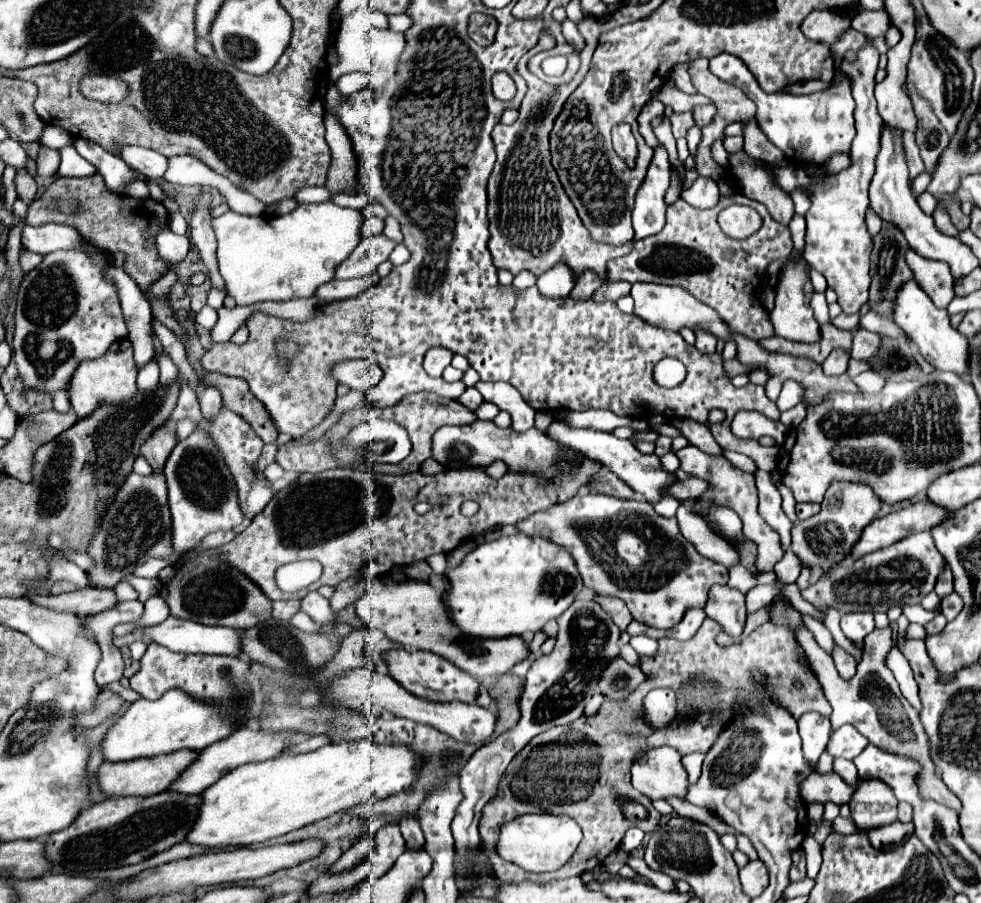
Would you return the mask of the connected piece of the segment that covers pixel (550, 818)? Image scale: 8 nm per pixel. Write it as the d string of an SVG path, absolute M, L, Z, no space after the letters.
M524 814L500 828L500 838L496 842L496 852L502 860L512 862L520 868L530 868L534 874L554 872L562 868L574 854L582 840L580 826L570 816L554 814Z

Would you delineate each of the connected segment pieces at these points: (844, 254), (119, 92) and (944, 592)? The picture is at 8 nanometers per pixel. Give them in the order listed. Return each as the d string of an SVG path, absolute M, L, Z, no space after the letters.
M866 46L858 52L856 62L842 62L840 70L852 78L852 94L856 100L856 138L852 142L852 166L838 174L824 174L822 178L812 178L798 164L776 166L766 164L774 174L774 182L786 194L792 190L804 190L810 196L810 210L806 212L806 250L804 258L826 278L828 286L838 294L838 304L844 314L858 314L860 306L868 300L870 288L870 244L872 236L866 230L866 210L868 210L868 184L874 176L876 154L880 150L880 128L884 120L876 110L874 98L874 74L878 70L878 50Z
M88 74L80 80L80 92L98 102L120 102L128 96L128 84L116 76L104 74Z
M944 562L944 572L940 572L940 580L936 582L936 594L940 596L940 598L944 598L944 596L948 596L950 592L954 592L954 584L952 584L952 572L950 572L950 568L948 568L948 562Z

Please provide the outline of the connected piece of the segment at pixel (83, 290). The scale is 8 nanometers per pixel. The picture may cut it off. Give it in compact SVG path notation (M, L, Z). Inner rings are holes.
M62 250L62 252L52 252L44 256L42 264L24 276L18 296L16 296L14 342L12 342L18 376L24 386L46 392L46 394L66 390L68 380L72 378L72 372L78 368L82 360L98 358L108 350L112 342L126 338L128 328L124 324L116 288L102 274L104 264L108 262L110 260L104 252L98 258L92 258L84 254L82 250L70 250L70 252Z

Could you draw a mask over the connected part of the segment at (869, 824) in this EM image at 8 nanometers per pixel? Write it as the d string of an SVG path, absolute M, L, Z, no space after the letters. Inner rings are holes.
M864 780L850 802L852 820L856 828L864 832L892 824L894 820L898 820L896 804L898 802L886 784L882 784L880 780Z

